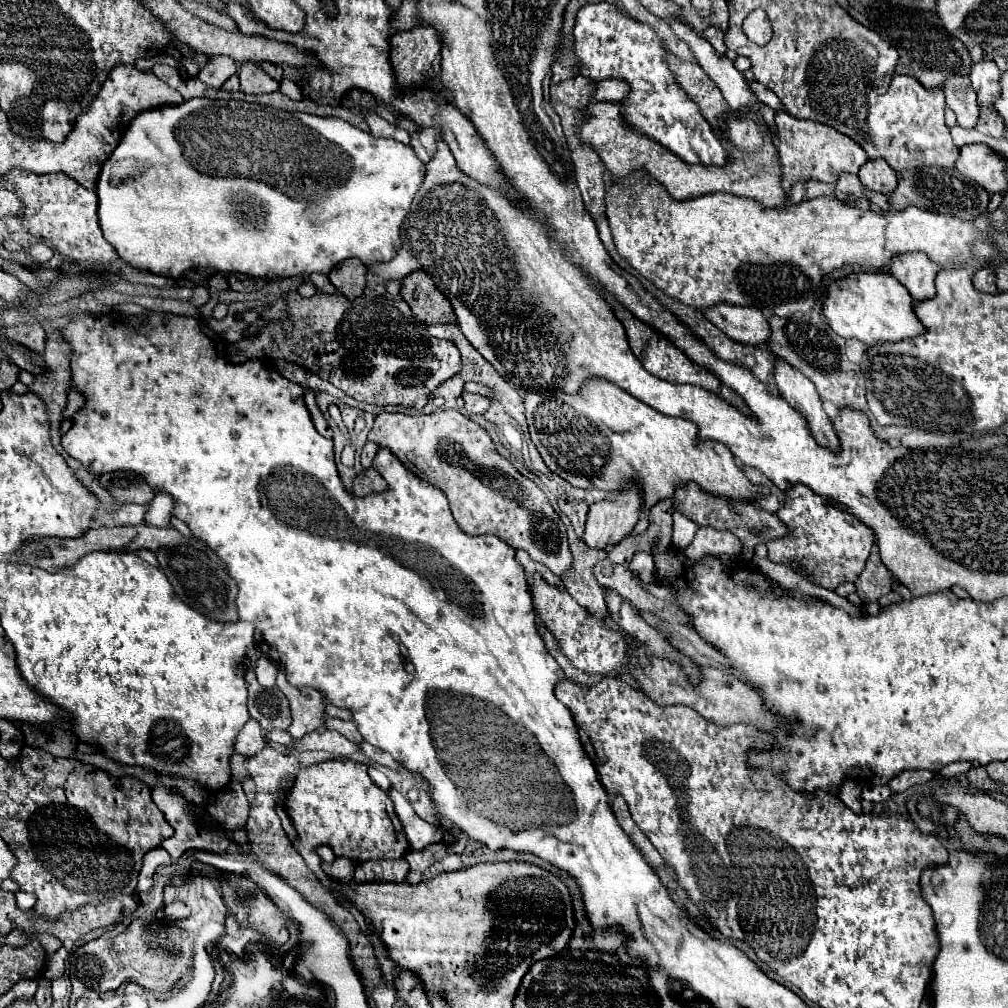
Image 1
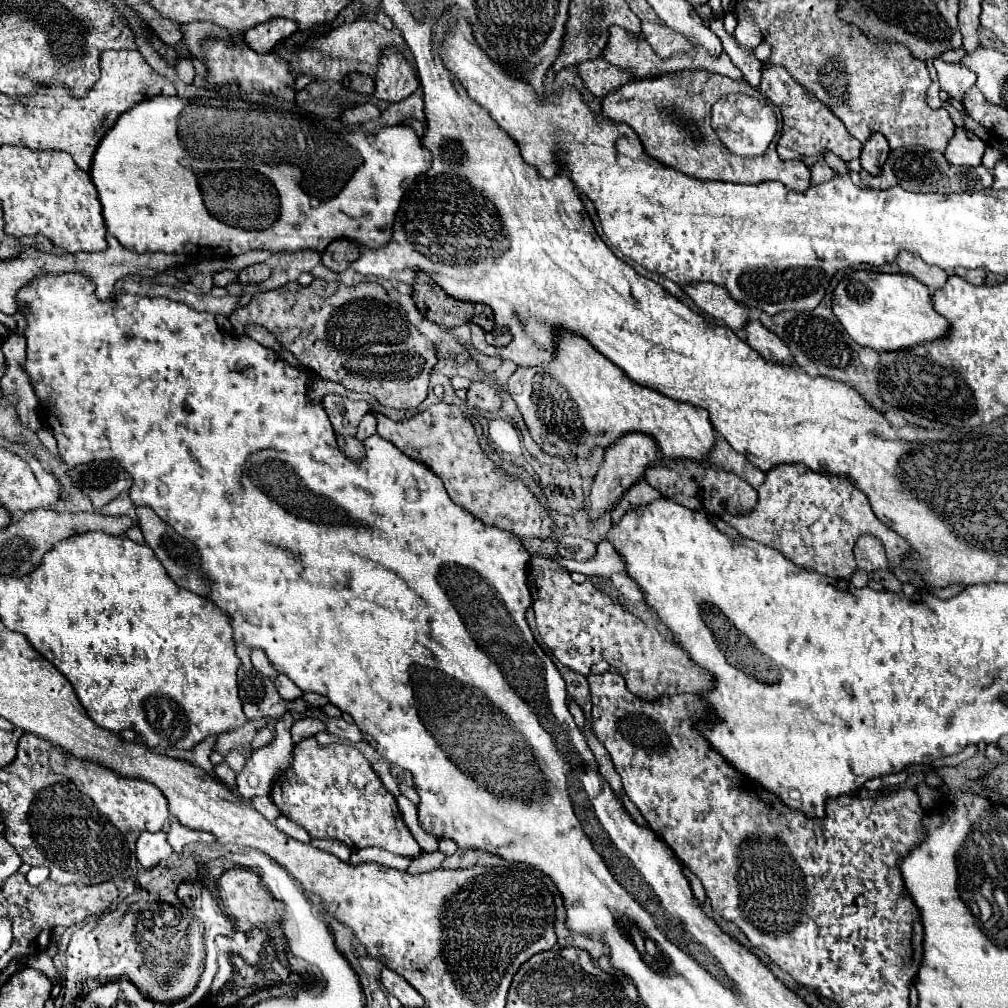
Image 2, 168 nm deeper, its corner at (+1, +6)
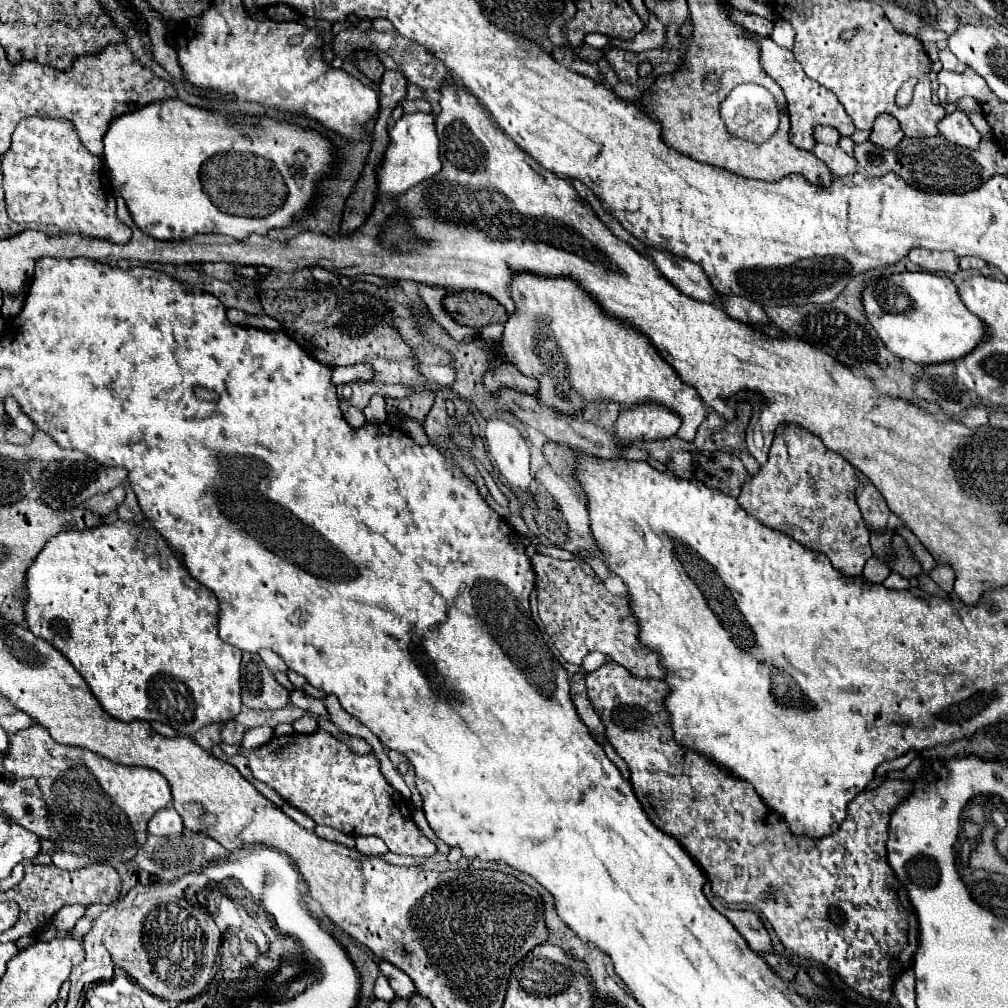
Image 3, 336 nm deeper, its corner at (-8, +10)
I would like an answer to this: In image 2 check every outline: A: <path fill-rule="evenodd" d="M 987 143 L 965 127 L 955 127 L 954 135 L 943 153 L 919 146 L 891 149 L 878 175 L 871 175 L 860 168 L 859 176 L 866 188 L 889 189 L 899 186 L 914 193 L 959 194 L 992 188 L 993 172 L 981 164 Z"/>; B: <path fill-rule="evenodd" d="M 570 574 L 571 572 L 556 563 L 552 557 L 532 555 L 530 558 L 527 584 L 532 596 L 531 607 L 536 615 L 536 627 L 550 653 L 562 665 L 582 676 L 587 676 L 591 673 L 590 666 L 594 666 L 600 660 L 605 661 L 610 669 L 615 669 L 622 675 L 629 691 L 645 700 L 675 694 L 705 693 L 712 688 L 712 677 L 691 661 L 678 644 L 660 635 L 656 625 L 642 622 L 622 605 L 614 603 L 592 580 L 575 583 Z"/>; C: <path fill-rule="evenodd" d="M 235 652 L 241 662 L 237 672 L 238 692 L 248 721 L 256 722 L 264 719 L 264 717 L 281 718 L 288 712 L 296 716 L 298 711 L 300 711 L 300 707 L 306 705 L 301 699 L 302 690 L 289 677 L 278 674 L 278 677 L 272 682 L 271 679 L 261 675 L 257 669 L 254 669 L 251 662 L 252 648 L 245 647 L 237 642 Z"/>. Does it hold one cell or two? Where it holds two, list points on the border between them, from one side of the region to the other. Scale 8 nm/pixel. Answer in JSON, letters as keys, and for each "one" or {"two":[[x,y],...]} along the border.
{"A":{"two":[[943,153],[953,164],[966,166],[977,166],[980,164]]},"B":"one","C":{"two":[[273,682],[275,689],[283,698],[287,700],[300,698]]}}

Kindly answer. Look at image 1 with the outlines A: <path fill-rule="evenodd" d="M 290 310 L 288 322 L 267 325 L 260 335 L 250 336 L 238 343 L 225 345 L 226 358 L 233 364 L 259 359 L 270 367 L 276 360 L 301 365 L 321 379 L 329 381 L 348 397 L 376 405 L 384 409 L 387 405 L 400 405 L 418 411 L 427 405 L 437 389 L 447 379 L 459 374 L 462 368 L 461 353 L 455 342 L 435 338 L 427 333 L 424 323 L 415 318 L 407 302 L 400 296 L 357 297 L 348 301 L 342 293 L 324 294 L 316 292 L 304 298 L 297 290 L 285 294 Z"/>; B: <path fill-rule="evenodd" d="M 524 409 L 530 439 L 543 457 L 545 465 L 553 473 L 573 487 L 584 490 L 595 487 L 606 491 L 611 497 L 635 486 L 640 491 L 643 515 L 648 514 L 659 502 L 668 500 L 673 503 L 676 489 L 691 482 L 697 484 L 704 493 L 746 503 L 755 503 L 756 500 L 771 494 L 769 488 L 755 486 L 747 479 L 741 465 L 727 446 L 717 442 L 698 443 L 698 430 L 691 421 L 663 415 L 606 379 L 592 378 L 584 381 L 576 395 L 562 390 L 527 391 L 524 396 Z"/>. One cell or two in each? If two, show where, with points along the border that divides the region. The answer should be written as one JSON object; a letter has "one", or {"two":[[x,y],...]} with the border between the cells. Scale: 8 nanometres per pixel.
{"A":"one","B":"one"}

